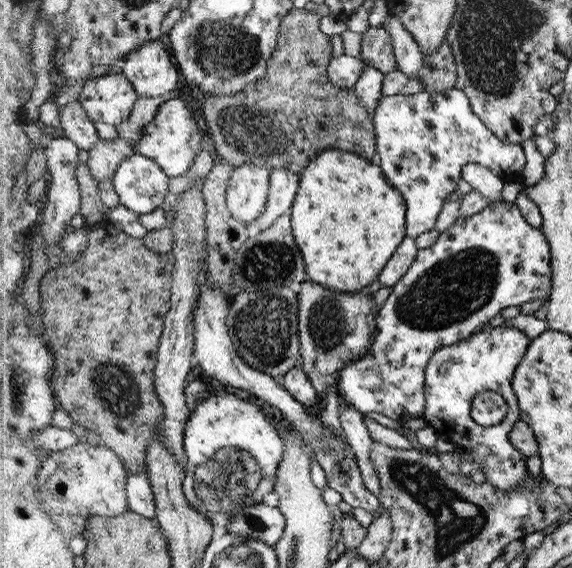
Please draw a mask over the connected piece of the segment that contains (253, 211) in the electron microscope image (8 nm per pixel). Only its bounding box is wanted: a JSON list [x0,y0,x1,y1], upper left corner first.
[228,163,270,220]

